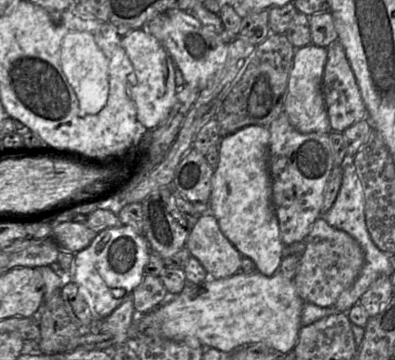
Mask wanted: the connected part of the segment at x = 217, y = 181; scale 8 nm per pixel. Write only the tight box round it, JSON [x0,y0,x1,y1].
[209,125,285,276]

